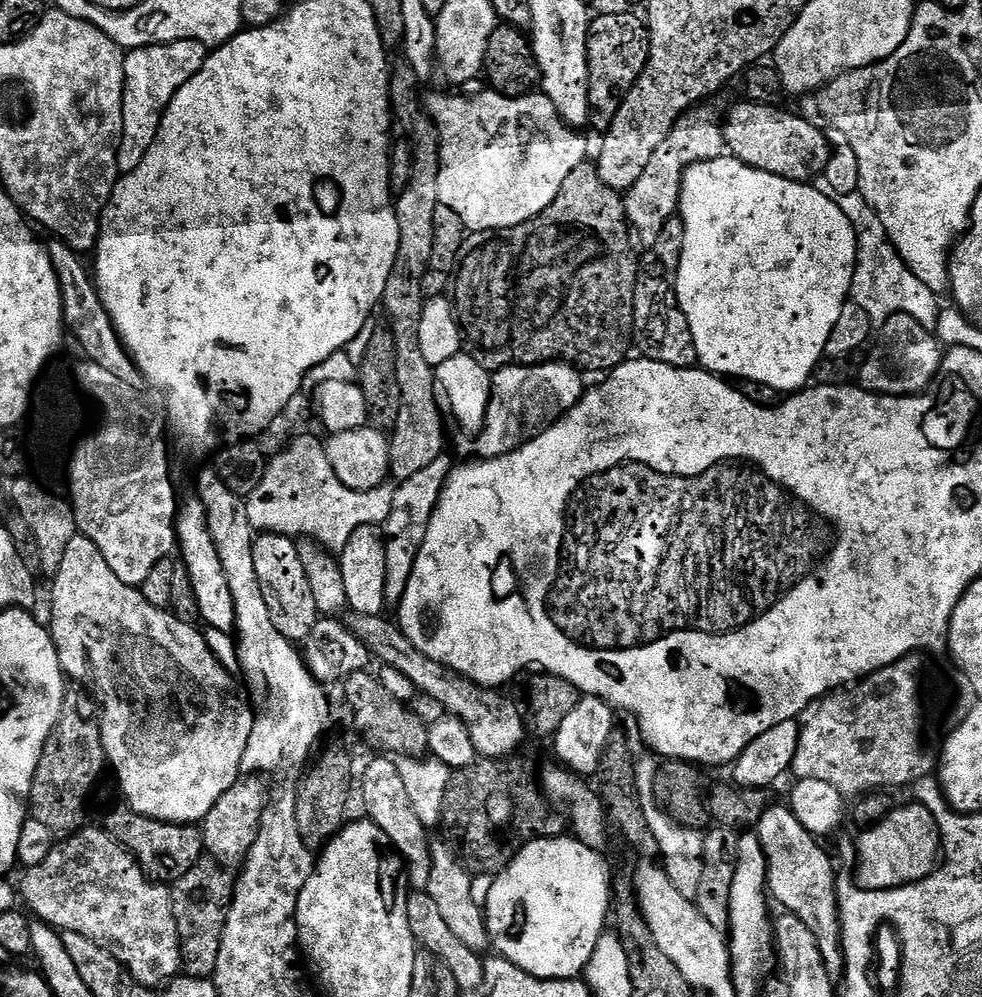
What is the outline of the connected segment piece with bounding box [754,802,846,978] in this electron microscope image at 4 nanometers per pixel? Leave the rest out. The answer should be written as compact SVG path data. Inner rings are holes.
M773 803L762 814L754 829L768 863L768 892L781 904L785 913L802 918L818 942L826 970L833 978L845 975L844 951L841 948L841 924L836 898L837 869L821 841L794 818L791 807Z

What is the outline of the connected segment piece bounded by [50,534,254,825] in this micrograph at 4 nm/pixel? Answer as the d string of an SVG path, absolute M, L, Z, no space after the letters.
M78 534L74 538L70 538L70 542L66 542L60 564L51 580L52 624L50 623L50 631L52 644L60 659L60 670L69 681L77 680L96 699L96 704L100 707L98 727L104 755L111 771L112 768L116 771L116 780L120 783L125 798L128 799L125 800L127 807L146 818L154 818L171 824L199 825L206 818L206 814L210 814L214 802L218 802L218 798L222 798L222 794L226 790L230 790L230 786L234 786L237 780L241 779L240 763L242 754L246 754L246 746L252 733L254 712L251 712L246 705L240 704L239 698L232 693L232 680L228 677L227 670L216 661L215 654L208 649L203 634L194 625L179 620L172 610L150 606L150 602L146 602L146 598L140 593L137 585L122 582L122 578L118 578L118 574L114 574L114 570L110 570L110 566L106 566L106 558L102 558L102 550L98 550L98 546L94 546L94 542L90 542L90 538Z

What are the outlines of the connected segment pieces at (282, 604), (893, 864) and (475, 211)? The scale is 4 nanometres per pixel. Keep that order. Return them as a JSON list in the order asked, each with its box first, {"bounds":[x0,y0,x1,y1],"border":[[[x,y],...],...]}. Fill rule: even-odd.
[{"bounds":[254,532,322,642],"border":[[[277,532],[257,535],[254,539],[254,570],[258,574],[258,586],[262,586],[262,598],[266,601],[270,622],[274,622],[278,634],[293,642],[305,640],[321,620],[322,613],[314,602],[314,590],[310,590],[297,541]]]},{"bounds":[854,804,942,892],"border":[[[920,804],[893,807],[892,813],[880,824],[859,833],[854,877],[860,887],[887,892],[890,888],[916,884],[936,871],[942,856],[942,830],[936,825],[933,809]]]},{"bounds":[426,90,588,233],"border":[[[487,90],[480,92],[477,96],[432,96],[427,97],[426,107],[428,113],[432,115],[433,122],[440,131],[440,169],[438,170],[438,194],[441,204],[450,206],[458,218],[462,218],[465,229],[469,233],[473,232],[493,232],[496,228],[509,228],[518,226],[546,210],[554,198],[558,198],[558,190],[562,190],[562,182],[574,170],[574,166],[585,163],[588,152],[588,144],[580,137],[581,133],[575,128],[568,127],[564,119],[558,114],[554,102],[543,94],[525,94],[522,96],[506,96],[502,92]]]}]

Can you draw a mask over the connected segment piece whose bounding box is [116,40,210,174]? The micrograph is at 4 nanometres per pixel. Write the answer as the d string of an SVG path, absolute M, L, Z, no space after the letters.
M179 40L169 44L149 44L147 48L133 48L124 57L124 101L122 122L124 133L118 146L118 173L132 172L146 150L154 146L164 111L170 106L174 94L202 70L209 49L197 40Z

